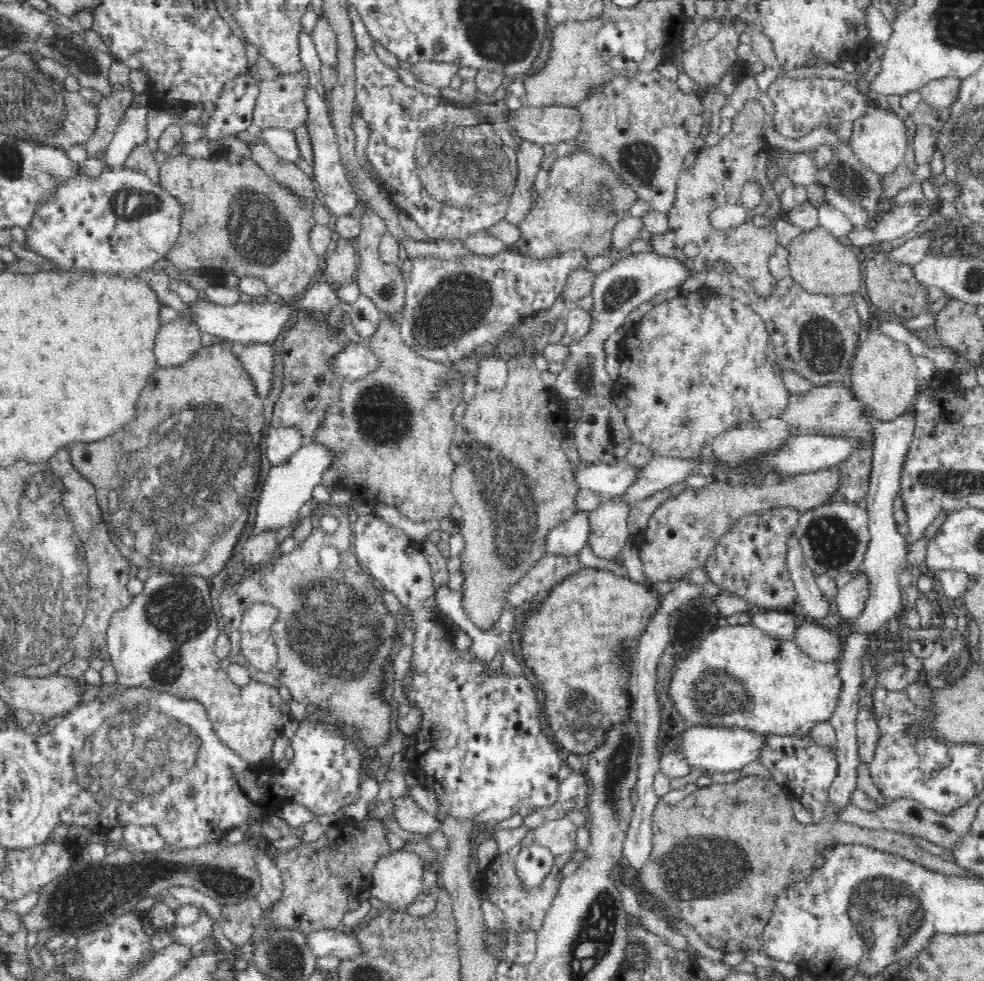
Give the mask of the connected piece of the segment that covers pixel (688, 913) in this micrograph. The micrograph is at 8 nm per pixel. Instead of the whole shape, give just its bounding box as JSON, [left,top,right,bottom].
[637,775,968,954]

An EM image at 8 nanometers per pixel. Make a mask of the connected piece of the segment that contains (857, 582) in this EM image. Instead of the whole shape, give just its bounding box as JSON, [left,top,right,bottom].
[835,570,868,618]

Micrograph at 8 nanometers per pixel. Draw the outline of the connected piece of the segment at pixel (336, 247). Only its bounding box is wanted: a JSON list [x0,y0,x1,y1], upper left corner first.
[323,237,358,285]

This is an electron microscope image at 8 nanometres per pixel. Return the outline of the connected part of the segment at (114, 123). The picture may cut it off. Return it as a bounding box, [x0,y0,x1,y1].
[84,85,134,155]

